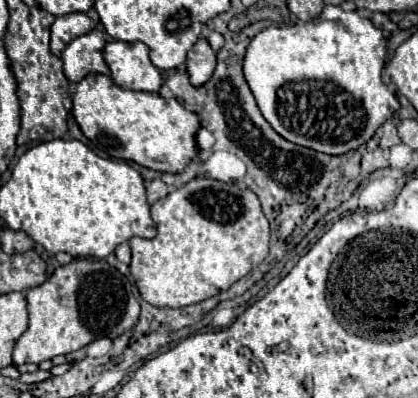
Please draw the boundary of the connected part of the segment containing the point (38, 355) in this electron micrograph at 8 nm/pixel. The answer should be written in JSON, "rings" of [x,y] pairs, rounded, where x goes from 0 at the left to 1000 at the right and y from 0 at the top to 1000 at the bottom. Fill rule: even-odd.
{"rings":[[[179,651],[165,666],[132,676],[132,686],[103,716],[65,726],[60,751],[69,781],[69,822],[36,862],[36,917],[117,907],[132,892],[175,887],[237,847],[275,852],[294,832],[313,827],[333,796],[333,761],[313,736],[313,711],[256,656]]]}

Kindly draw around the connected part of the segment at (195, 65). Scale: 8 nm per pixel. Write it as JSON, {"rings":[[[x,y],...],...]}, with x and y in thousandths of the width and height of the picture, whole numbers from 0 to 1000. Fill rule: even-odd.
{"rings":[[[476,98],[447,133],[447,183],[462,219],[481,219],[514,178],[514,128],[490,98]]]}

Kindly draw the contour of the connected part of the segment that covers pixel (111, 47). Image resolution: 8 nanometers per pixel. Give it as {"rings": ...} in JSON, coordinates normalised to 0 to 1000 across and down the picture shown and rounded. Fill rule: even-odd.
{"rings":[[[266,103],[251,118],[251,153],[266,173],[266,198],[294,224],[376,234],[390,214],[385,178],[361,158],[347,108]]]}

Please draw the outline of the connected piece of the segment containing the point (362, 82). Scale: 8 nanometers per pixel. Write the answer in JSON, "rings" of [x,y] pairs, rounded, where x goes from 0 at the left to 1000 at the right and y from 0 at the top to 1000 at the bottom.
{"rings":[[[782,13],[773,33],[739,58],[648,63],[615,83],[586,133],[581,188],[639,309],[687,354],[782,389],[821,389],[878,359],[897,329],[955,274],[945,234],[911,198],[926,138],[926,103],[883,48],[854,28],[821,28]]]}

